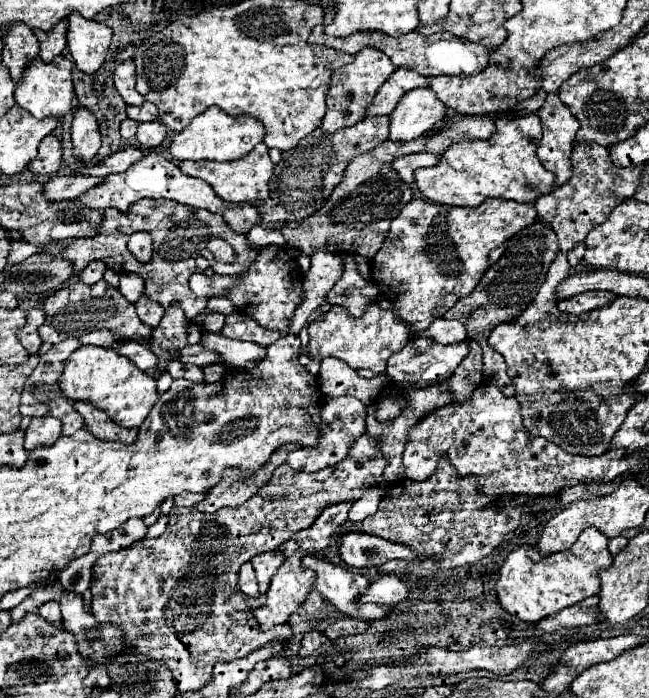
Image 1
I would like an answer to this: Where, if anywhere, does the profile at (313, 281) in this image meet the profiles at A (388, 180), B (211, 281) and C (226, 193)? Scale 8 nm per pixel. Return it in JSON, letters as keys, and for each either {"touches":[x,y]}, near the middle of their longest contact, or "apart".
{"A":{"touches":[326,250]},"B":{"touches":[299,306]},"C":"apart"}

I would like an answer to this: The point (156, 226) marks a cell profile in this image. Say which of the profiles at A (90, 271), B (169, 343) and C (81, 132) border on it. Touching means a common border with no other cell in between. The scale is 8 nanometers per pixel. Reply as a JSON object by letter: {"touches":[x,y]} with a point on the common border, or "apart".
{"A":{"touches":[91,262]},"B":{"touches":[181,307]},"C":"apart"}

